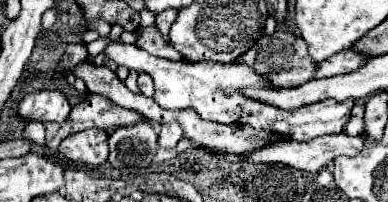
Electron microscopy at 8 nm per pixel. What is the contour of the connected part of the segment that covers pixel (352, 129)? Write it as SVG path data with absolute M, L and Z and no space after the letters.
M361 101L355 103L353 113L351 113L351 119L349 119L349 123L345 125L345 129L343 129L347 135L363 135L363 131L365 131L363 113L365 113L365 105L363 105Z

